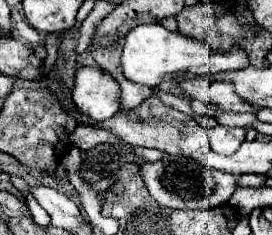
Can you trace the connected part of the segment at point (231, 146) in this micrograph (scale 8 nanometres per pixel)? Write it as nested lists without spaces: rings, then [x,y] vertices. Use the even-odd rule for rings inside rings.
[[[217,124],[209,128],[209,140],[211,140],[211,148],[217,154],[233,154],[237,146],[245,140],[245,128],[229,128]]]

